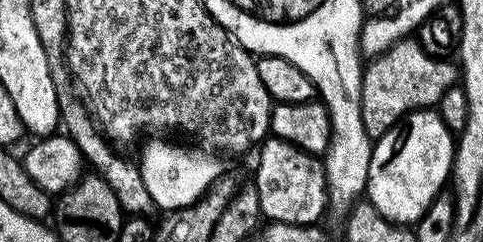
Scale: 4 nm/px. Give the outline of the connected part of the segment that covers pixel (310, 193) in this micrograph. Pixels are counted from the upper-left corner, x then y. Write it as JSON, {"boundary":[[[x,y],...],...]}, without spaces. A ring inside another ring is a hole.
{"boundary":[[[274,135],[268,136],[258,146],[259,166],[255,169],[253,184],[257,195],[261,199],[261,211],[268,222],[280,221],[281,223],[293,223],[294,225],[314,225],[320,219],[323,208],[328,208],[327,180],[323,174],[323,162],[318,156],[301,151],[296,145],[283,141]]]}

